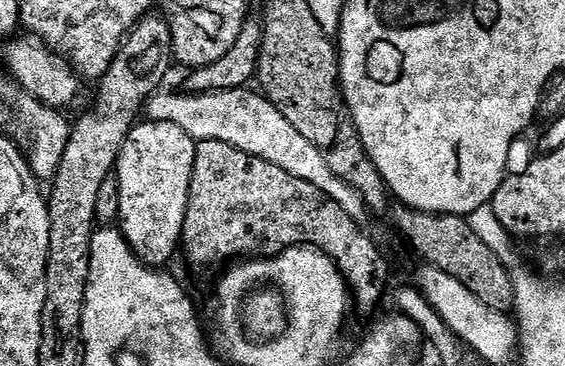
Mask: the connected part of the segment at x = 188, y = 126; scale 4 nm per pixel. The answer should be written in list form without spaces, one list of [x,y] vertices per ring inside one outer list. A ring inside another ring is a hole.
[[[250,88],[230,89],[220,93],[167,93],[160,91],[149,98],[145,113],[150,120],[161,123],[173,123],[185,131],[196,143],[201,141],[220,141],[229,143],[249,155],[257,155],[257,159],[265,159],[265,163],[273,163],[273,167],[281,167],[281,171],[289,171],[289,175],[297,175],[297,179],[305,179],[305,183],[313,183],[317,191],[325,191],[349,219],[363,223],[369,217],[367,204],[345,183],[345,179],[337,179],[325,163],[321,151],[309,143],[293,128],[293,123],[273,107],[267,98],[258,92],[250,93]]]

